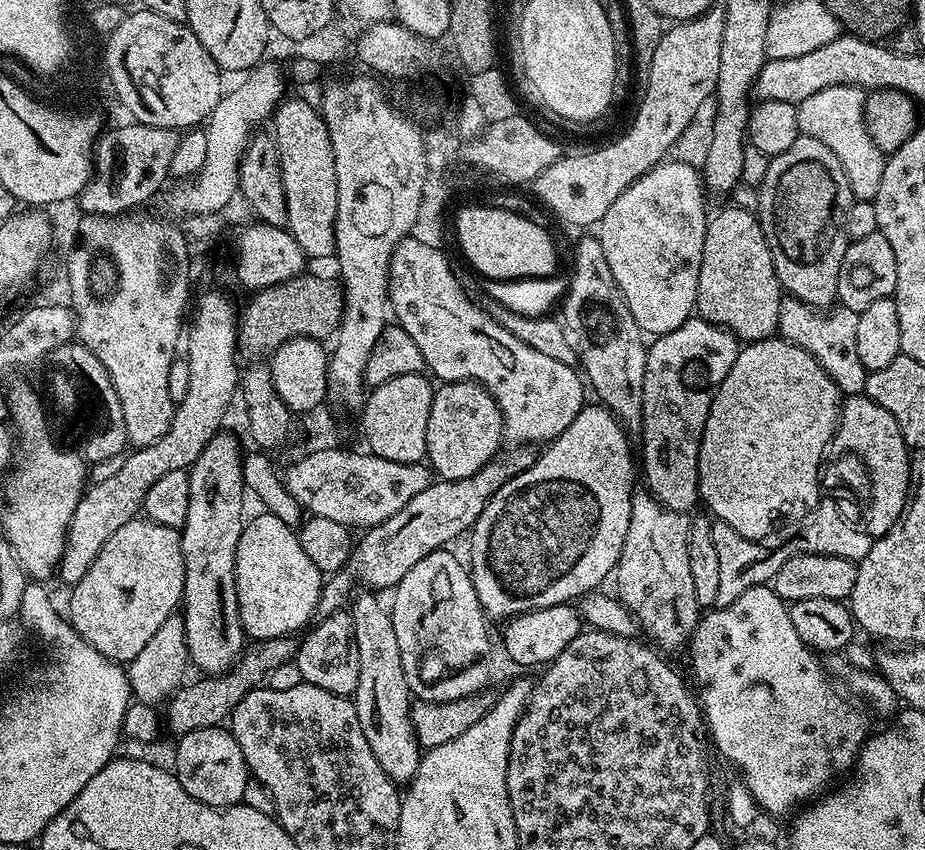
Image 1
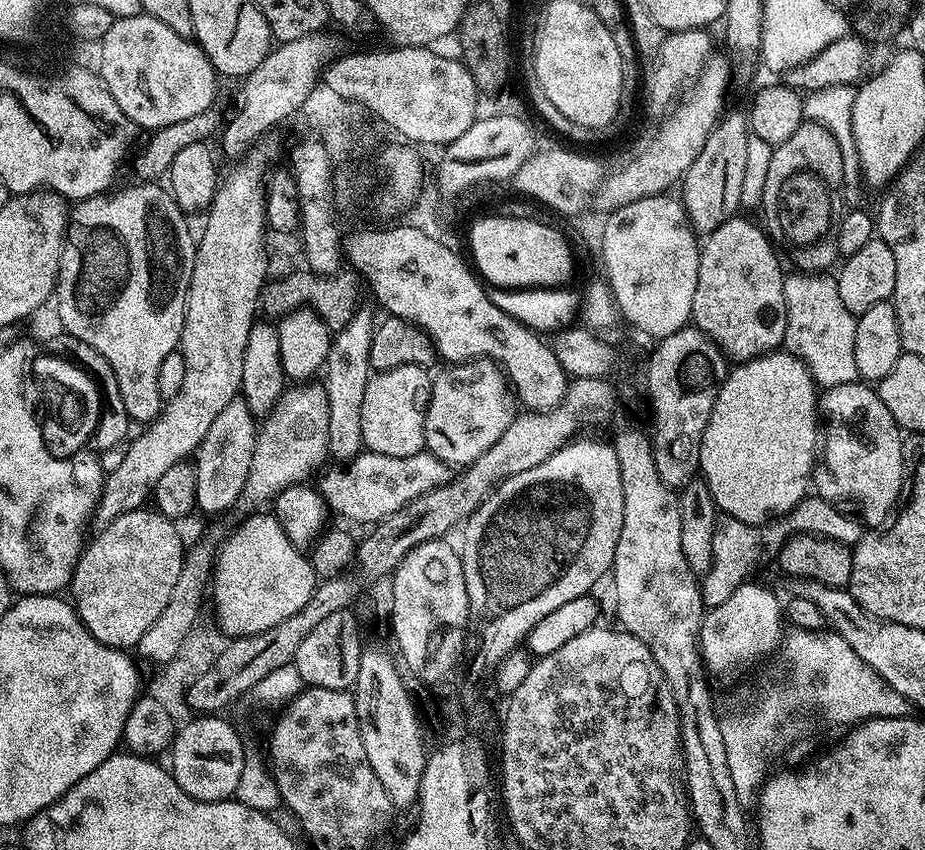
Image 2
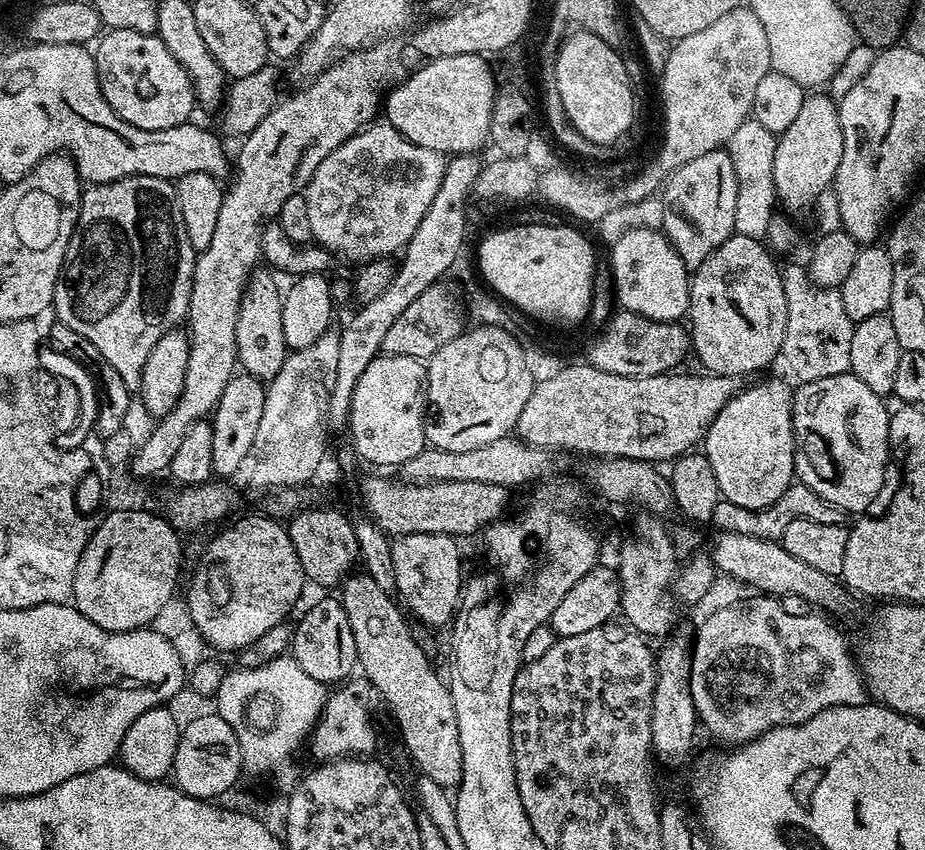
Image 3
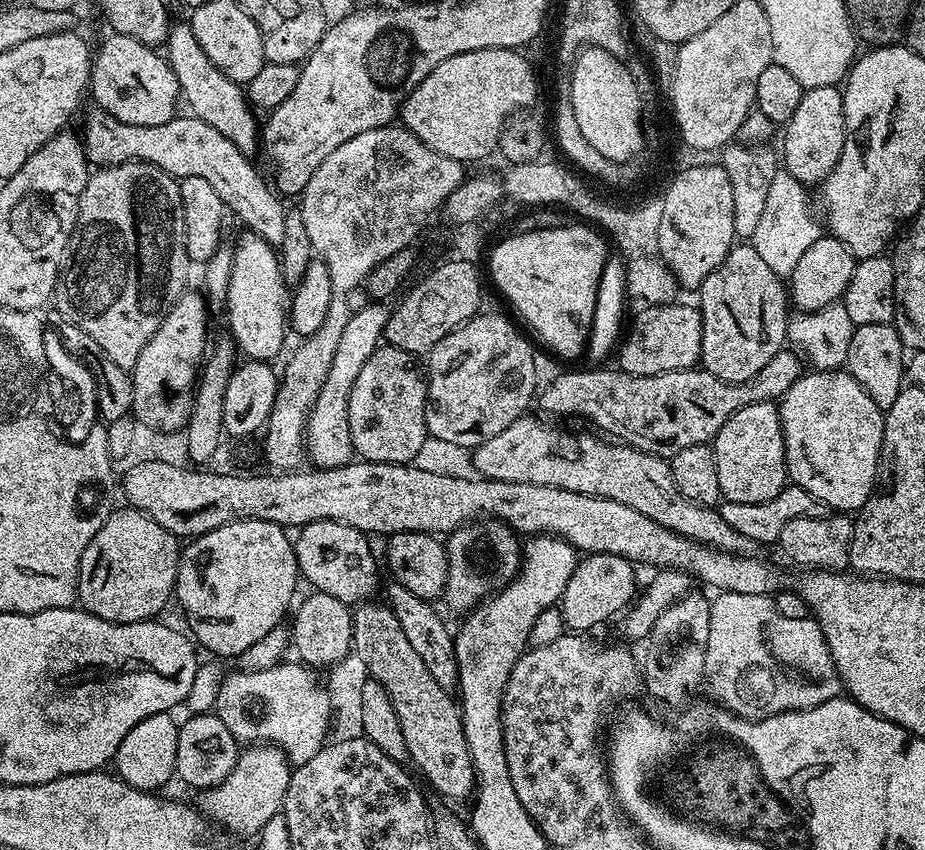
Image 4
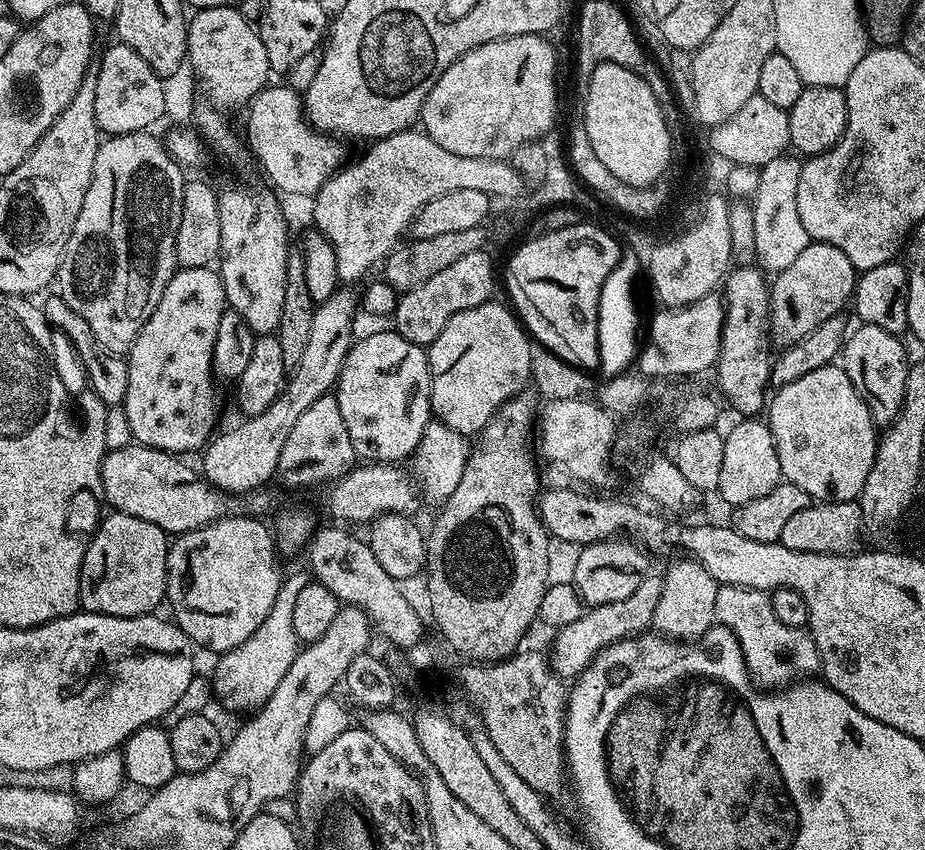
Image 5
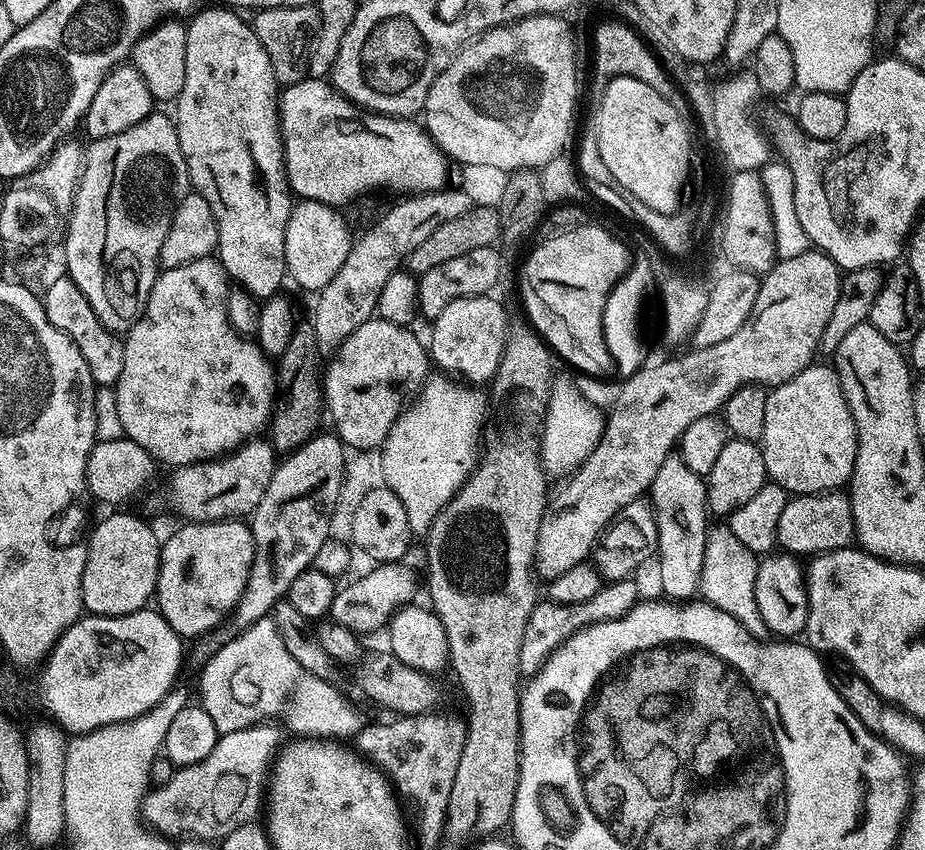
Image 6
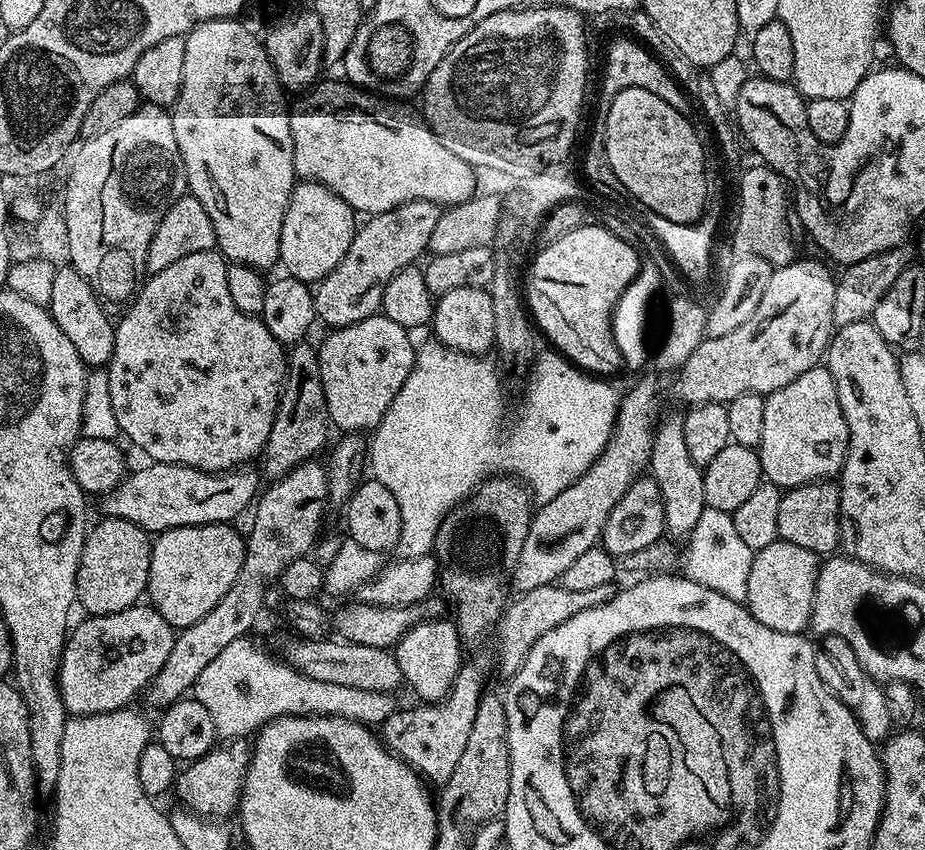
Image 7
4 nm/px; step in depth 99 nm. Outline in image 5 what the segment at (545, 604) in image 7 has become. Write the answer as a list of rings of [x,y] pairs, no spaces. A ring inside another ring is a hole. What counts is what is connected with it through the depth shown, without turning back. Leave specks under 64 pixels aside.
[[[650,574],[638,586],[638,590],[630,594],[630,598],[622,598],[622,602],[593,604],[584,611],[582,618],[570,622],[570,626],[559,628],[553,635],[556,637],[552,640],[552,652],[550,651],[553,672],[561,678],[575,678],[606,646],[627,640],[630,636],[641,635],[649,627],[654,606],[660,600],[660,581],[659,575]]]

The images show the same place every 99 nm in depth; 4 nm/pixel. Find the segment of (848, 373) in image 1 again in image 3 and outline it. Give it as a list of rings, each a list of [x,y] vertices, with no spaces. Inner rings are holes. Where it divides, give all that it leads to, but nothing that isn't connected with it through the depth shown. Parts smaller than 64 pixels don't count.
[[[800,263],[783,265],[782,290],[786,290],[786,334],[780,351],[797,381],[805,384],[849,371],[854,322],[842,306],[839,288],[817,288],[808,279],[807,267]]]

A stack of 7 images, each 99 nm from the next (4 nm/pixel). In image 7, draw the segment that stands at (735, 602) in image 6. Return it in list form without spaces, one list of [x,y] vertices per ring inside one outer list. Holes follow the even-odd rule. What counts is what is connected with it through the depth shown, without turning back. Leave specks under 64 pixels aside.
[[[705,507],[698,526],[694,526],[694,530],[686,537],[686,544],[688,553],[684,556],[683,571],[688,579],[702,586],[710,586],[710,590],[718,590],[718,594],[731,600],[747,601],[746,586],[750,582],[754,549],[742,542],[730,512]]]

